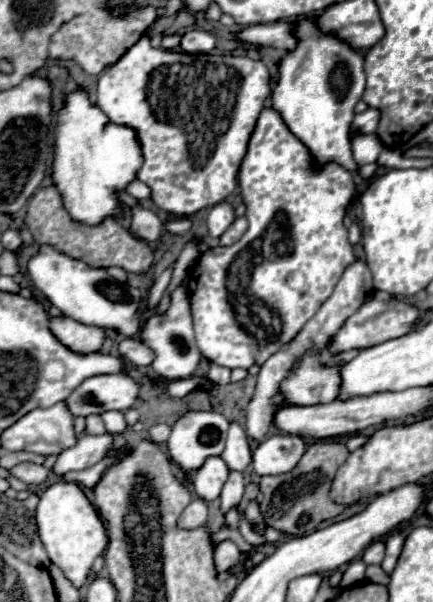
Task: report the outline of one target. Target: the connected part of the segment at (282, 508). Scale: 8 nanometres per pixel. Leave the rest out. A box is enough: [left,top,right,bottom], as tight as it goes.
[260,442,350,536]

